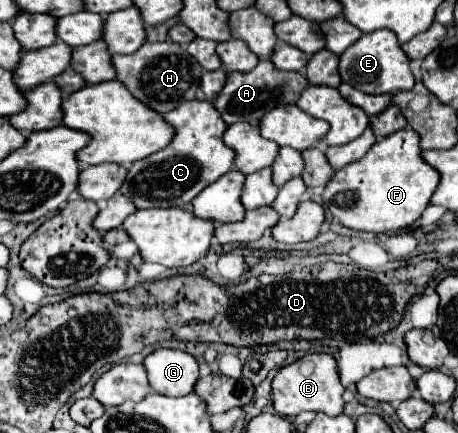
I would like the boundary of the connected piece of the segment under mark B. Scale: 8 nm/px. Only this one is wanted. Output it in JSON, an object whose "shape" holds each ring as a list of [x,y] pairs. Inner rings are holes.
{"shape":[[[307,353],[295,363],[283,367],[273,379],[273,405],[283,417],[295,417],[303,411],[321,411],[325,415],[337,417],[343,413],[343,393],[345,387],[339,381],[337,361],[327,353]]]}

